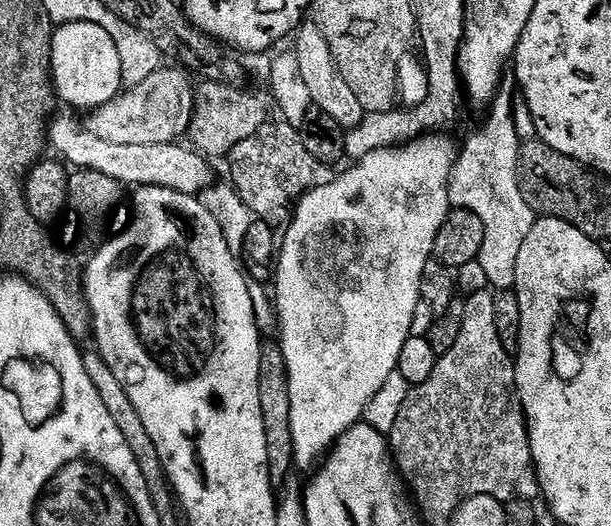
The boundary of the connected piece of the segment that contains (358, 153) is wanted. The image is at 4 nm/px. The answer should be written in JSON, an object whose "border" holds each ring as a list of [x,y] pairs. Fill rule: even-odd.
{"border":[[[455,67],[445,73],[437,75],[433,73],[433,91],[426,91],[431,94],[429,105],[415,113],[404,109],[394,109],[389,112],[366,114],[363,121],[352,126],[344,136],[344,154],[353,161],[364,158],[365,155],[373,153],[375,150],[396,148],[403,145],[403,133],[407,135],[408,142],[418,138],[423,131],[437,129],[451,122],[457,115],[457,105],[459,103],[459,89],[461,93],[461,83],[459,80],[458,68]]]}

